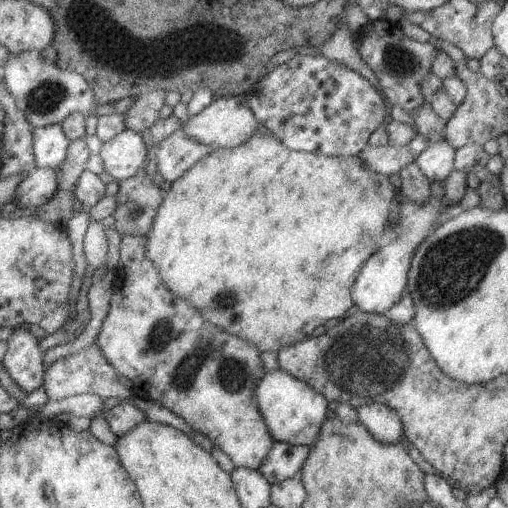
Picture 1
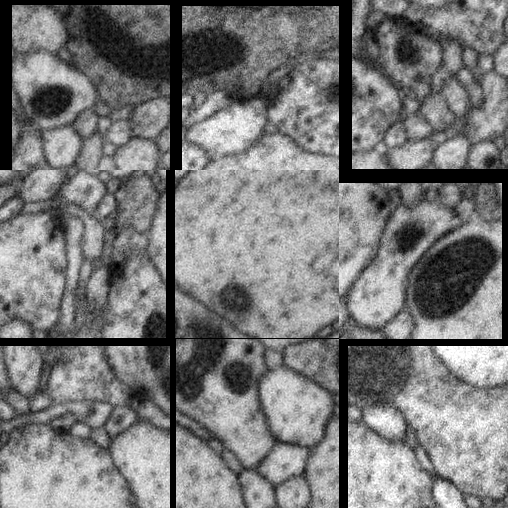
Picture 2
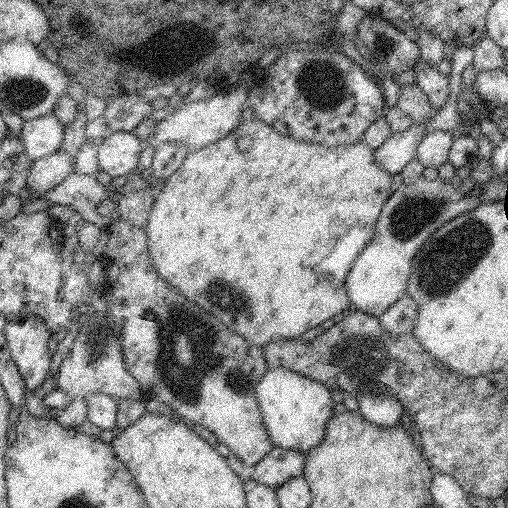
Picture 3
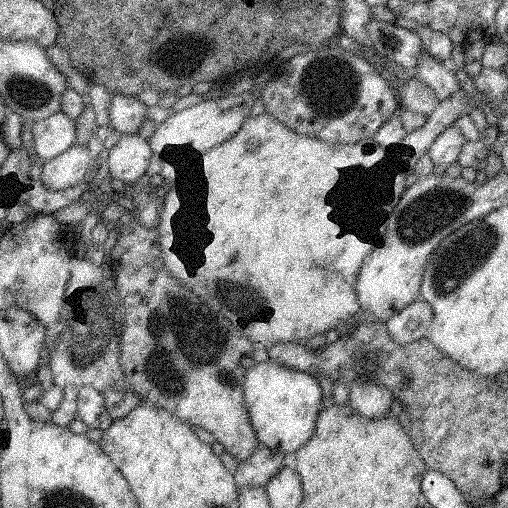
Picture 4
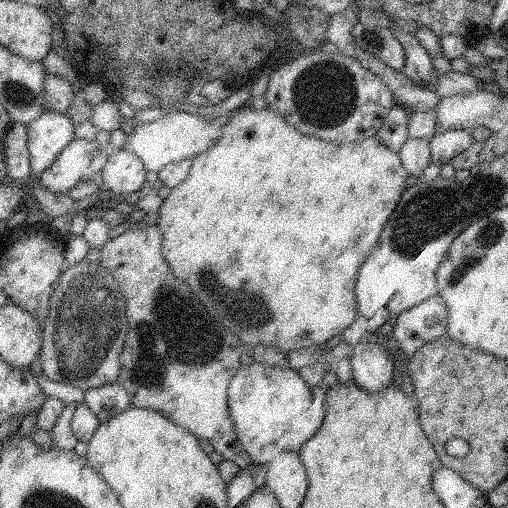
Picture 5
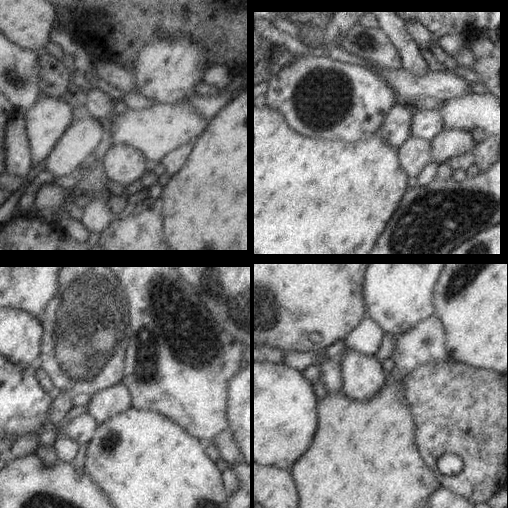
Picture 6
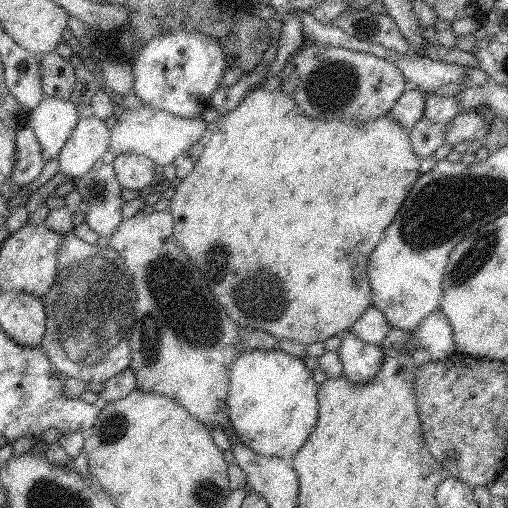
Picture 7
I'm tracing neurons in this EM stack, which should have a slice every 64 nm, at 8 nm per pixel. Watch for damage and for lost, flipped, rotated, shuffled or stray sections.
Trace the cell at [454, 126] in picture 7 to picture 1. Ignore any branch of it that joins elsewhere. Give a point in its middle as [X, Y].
[437, 162]

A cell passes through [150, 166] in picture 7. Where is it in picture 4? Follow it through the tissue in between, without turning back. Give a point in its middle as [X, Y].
[129, 158]

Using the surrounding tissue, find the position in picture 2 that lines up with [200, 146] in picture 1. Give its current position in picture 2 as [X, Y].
[212, 151]

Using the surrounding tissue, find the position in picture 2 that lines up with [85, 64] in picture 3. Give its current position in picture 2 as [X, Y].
[105, 71]

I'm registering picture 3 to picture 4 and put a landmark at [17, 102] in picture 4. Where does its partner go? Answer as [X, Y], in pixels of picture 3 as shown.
[9, 100]

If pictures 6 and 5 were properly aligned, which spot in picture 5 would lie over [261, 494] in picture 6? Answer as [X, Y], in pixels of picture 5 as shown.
[269, 477]

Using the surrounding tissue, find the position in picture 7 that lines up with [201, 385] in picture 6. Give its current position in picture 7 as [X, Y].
[206, 372]

